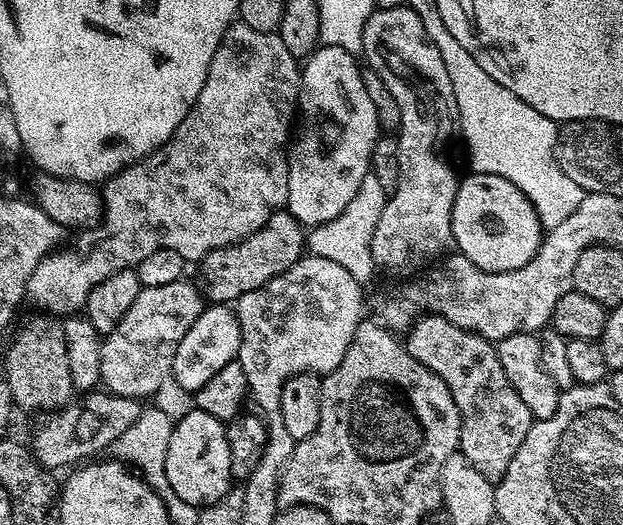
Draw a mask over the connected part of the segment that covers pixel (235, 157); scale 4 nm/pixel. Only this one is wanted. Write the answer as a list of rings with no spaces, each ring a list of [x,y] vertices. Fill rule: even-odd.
[[[240,20],[235,21],[234,25],[229,26],[224,32],[224,36],[216,48],[216,56],[212,56],[212,64],[208,68],[204,88],[200,88],[200,96],[196,96],[196,104],[192,104],[192,108],[188,112],[188,116],[184,116],[180,128],[176,128],[174,135],[159,150],[106,179],[100,190],[104,205],[102,221],[97,226],[81,231],[75,237],[78,239],[75,240],[74,246],[68,247],[69,245],[67,245],[42,258],[40,264],[36,264],[36,268],[28,280],[25,297],[31,298],[38,305],[35,307],[41,308],[45,313],[55,316],[74,316],[85,307],[88,292],[92,292],[92,288],[96,288],[96,284],[100,284],[100,280],[108,280],[108,276],[113,276],[115,272],[135,269],[140,264],[140,260],[144,260],[144,256],[152,256],[152,252],[157,250],[180,252],[180,256],[186,259],[187,263],[198,264],[208,252],[230,246],[233,242],[242,242],[249,234],[259,230],[270,219],[271,214],[281,211],[286,206],[288,200],[288,168],[290,167],[288,143],[291,141],[292,127],[296,122],[299,81],[299,59],[294,58],[292,52],[288,52],[284,40],[280,40],[280,36],[276,32],[256,32],[256,28],[248,28],[248,24],[244,24]]]

